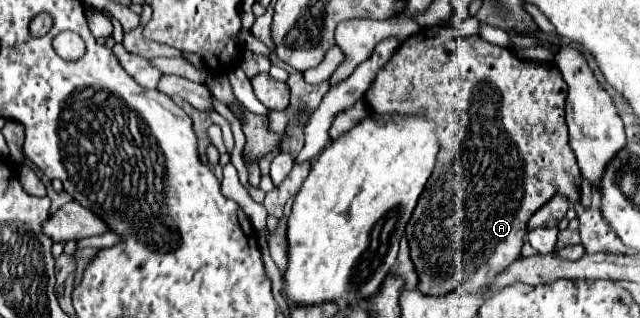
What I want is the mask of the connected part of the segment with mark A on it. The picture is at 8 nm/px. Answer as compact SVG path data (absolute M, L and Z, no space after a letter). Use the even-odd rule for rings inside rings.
M432 26L404 40L366 90L366 108L368 112L372 108L376 116L426 116L436 124L440 140L436 166L406 226L420 292L446 296L456 288L458 292L482 290L520 258L526 224L536 210L556 194L568 198L570 204L580 200L582 174L568 146L568 126L564 118L568 84L560 76L560 70L554 68L550 60L520 60L510 48L490 44L480 36L450 38L450 26Z

